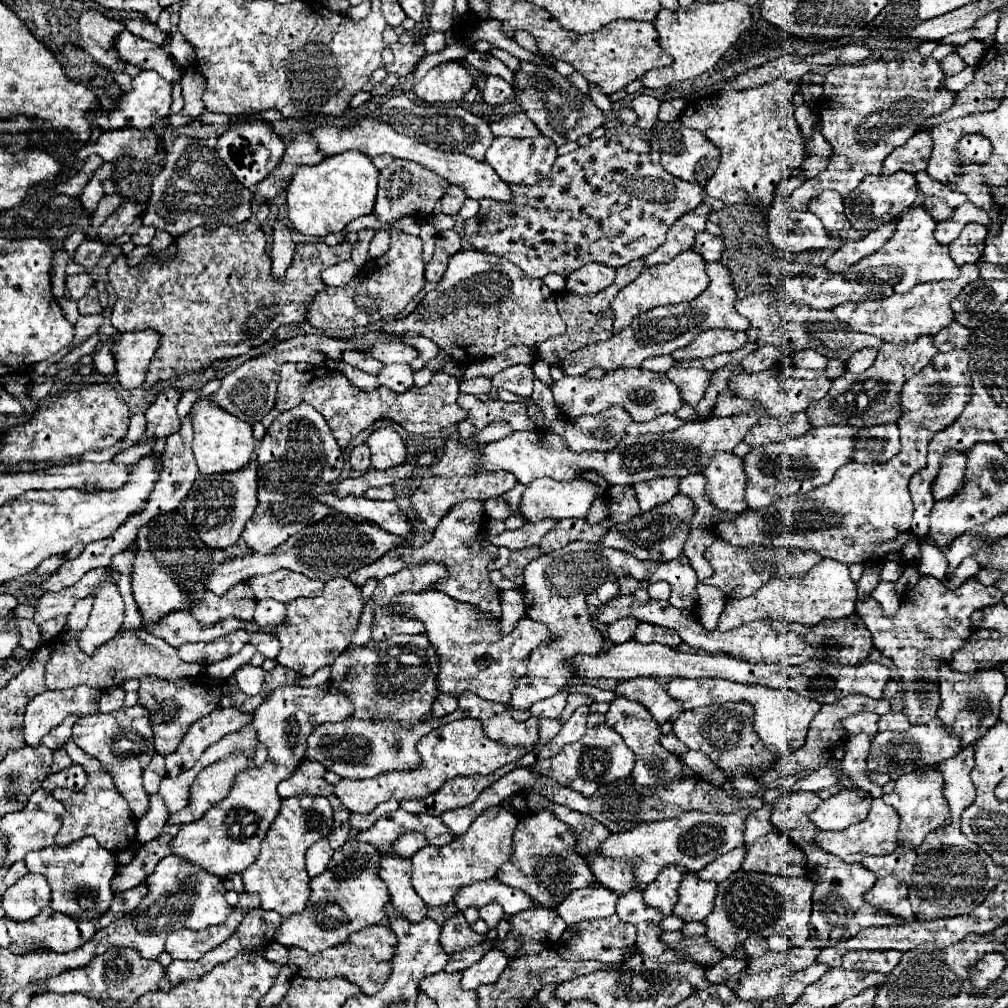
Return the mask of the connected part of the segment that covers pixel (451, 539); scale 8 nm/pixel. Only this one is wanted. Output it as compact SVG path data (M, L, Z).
M465 500L457 506L453 506L453 510L449 510L445 514L445 518L435 529L432 539L422 547L396 547L372 564L361 567L361 570L353 571L349 578L353 582L357 582L359 586L363 586L367 578L383 580L386 576L395 574L408 565L419 564L419 562L443 562L448 567L449 580L443 580L443 582L435 584L433 588L441 590L461 602L471 602L481 610L493 612L499 618L501 616L499 590L491 584L489 570L487 570L487 564L491 560L495 560L495 556L497 556L497 548L493 544L481 540L481 530L485 530L487 524L489 524L489 518L485 514L483 502Z

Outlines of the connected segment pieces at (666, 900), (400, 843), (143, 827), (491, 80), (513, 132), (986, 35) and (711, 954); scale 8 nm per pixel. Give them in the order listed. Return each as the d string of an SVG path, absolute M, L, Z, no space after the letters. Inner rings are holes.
M667 866L667 870L661 870L657 880L653 880L645 888L645 892L643 892L645 902L649 906L657 906L665 916L671 916L673 908L677 904L677 898L679 898L677 888L681 884L683 872L687 872L687 870L681 870L679 866Z
M407 830L405 834L399 834L399 838L391 844L393 854L401 856L401 858L411 858L411 854L415 854L417 850L425 848L429 844L429 840L425 838L425 834L417 832L417 830Z
M157 794L151 796L149 812L137 820L137 840L141 844L145 844L145 842L157 838L167 822L167 818L169 818L169 812L165 810L165 804L161 802L161 798Z
M487 76L483 88L483 100L489 104L501 104L513 96L511 84L499 76Z
M515 112L501 122L491 124L491 132L495 136L511 136L511 138L533 138L537 136L537 126L523 112Z
M991 12L991 14L987 14L985 18L981 18L981 20L977 20L977 24L975 24L975 40L989 40L989 38L993 38L993 34L995 34L995 26L997 26L997 20L999 20L999 12Z
M681 930L679 932L663 932L661 940L665 944L669 944L671 948L677 948L681 954L687 954L691 960L703 964L703 966L713 966L719 960L725 958L723 952L719 952L719 948L715 948L713 944L709 944L709 940L701 934L701 936L683 936Z

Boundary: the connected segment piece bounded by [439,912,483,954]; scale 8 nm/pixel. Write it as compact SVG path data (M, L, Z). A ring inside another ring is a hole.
M455 912L451 918L447 918L443 924L441 924L441 938L439 938L439 944L443 948L445 954L451 954L455 950L463 950L465 946L473 946L473 944L479 944L483 940L481 934L475 934L467 920Z

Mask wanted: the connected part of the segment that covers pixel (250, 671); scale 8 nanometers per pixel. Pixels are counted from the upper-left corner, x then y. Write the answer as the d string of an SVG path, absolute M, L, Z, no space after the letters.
M247 662L237 672L231 674L231 680L237 682L241 692L257 694L263 686L263 676L265 676L265 670L261 666L253 666L251 662Z

